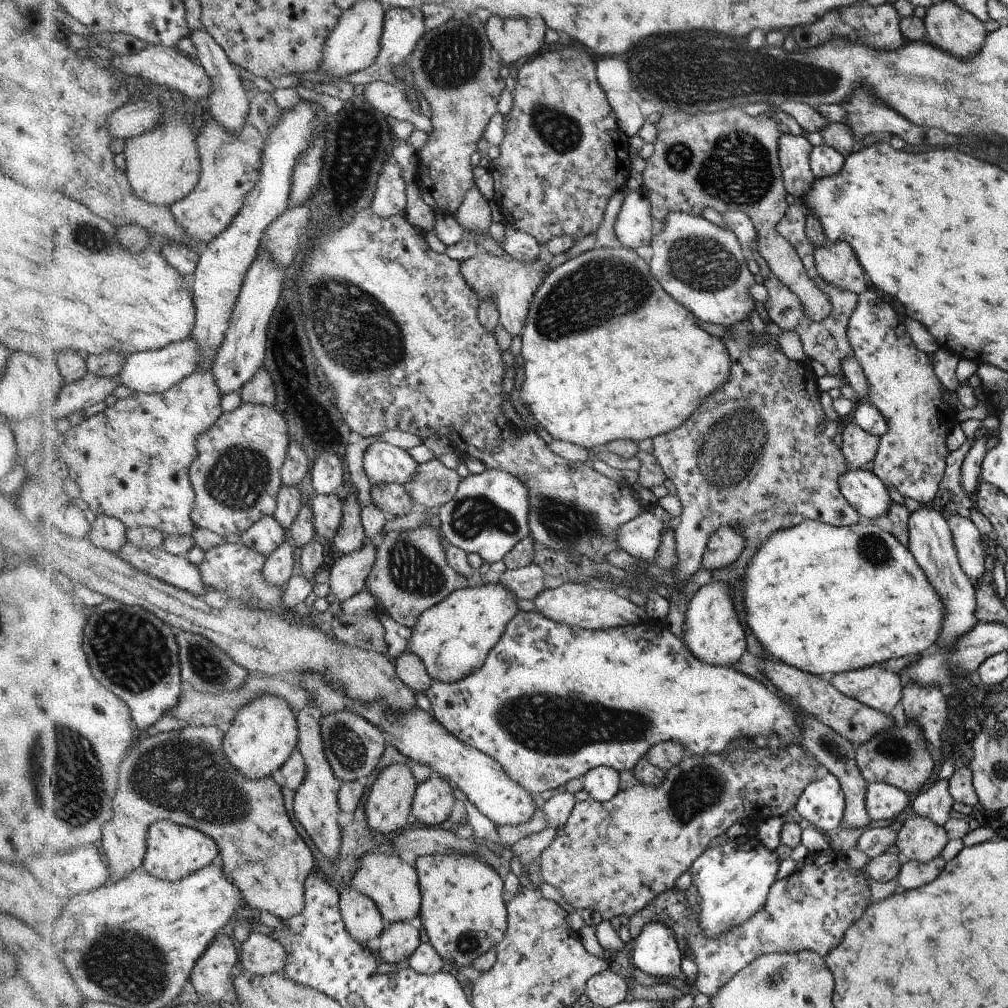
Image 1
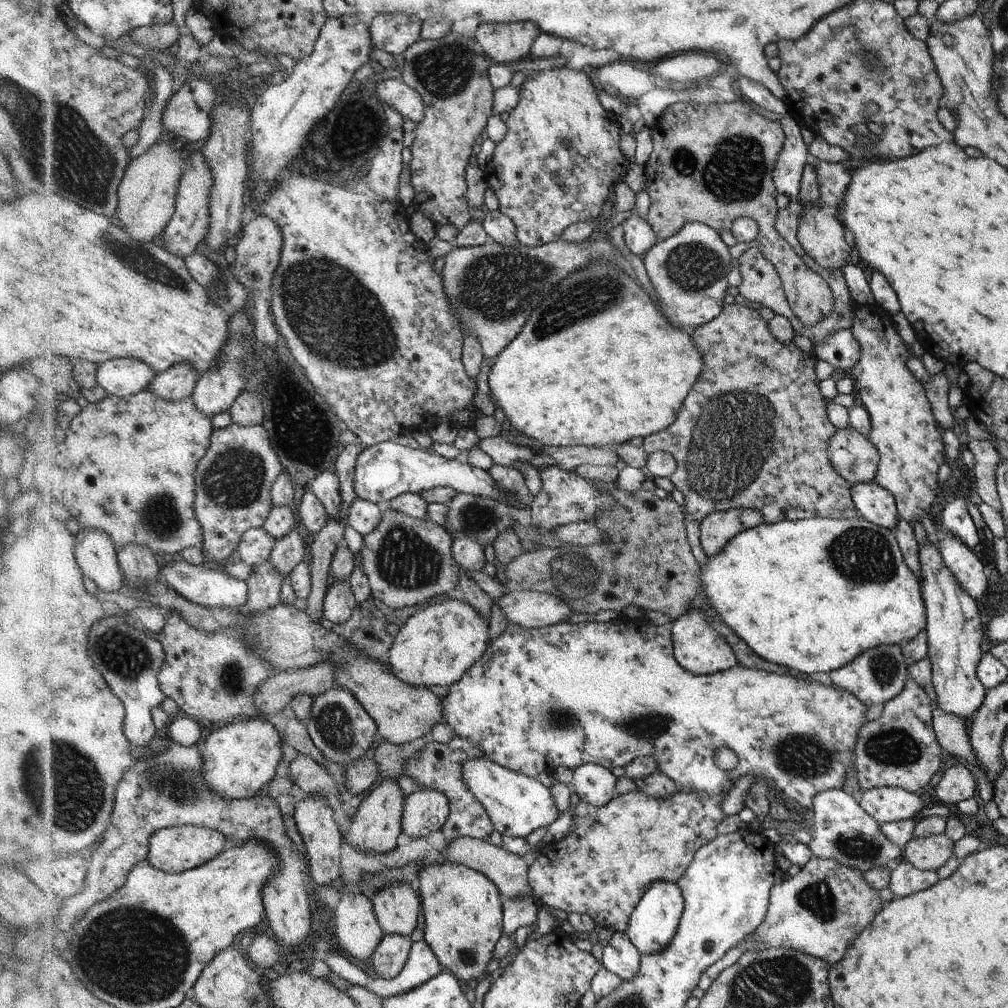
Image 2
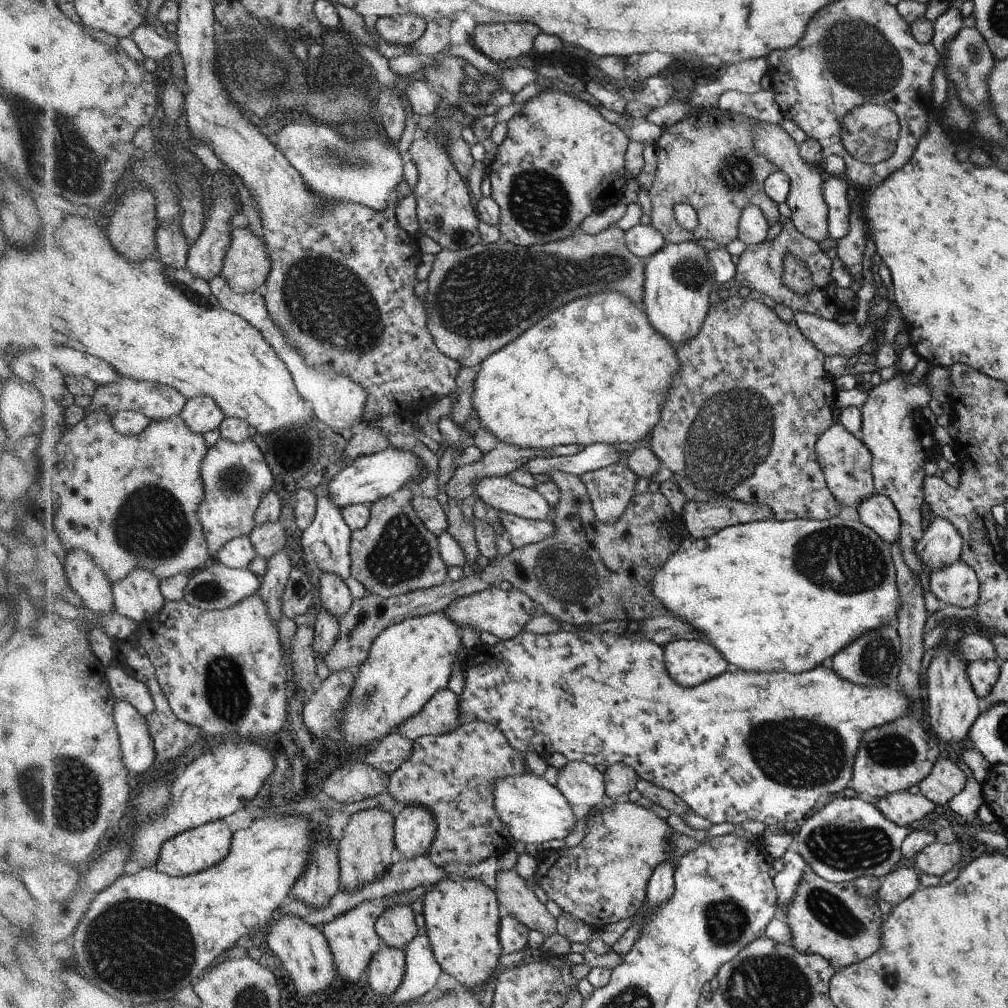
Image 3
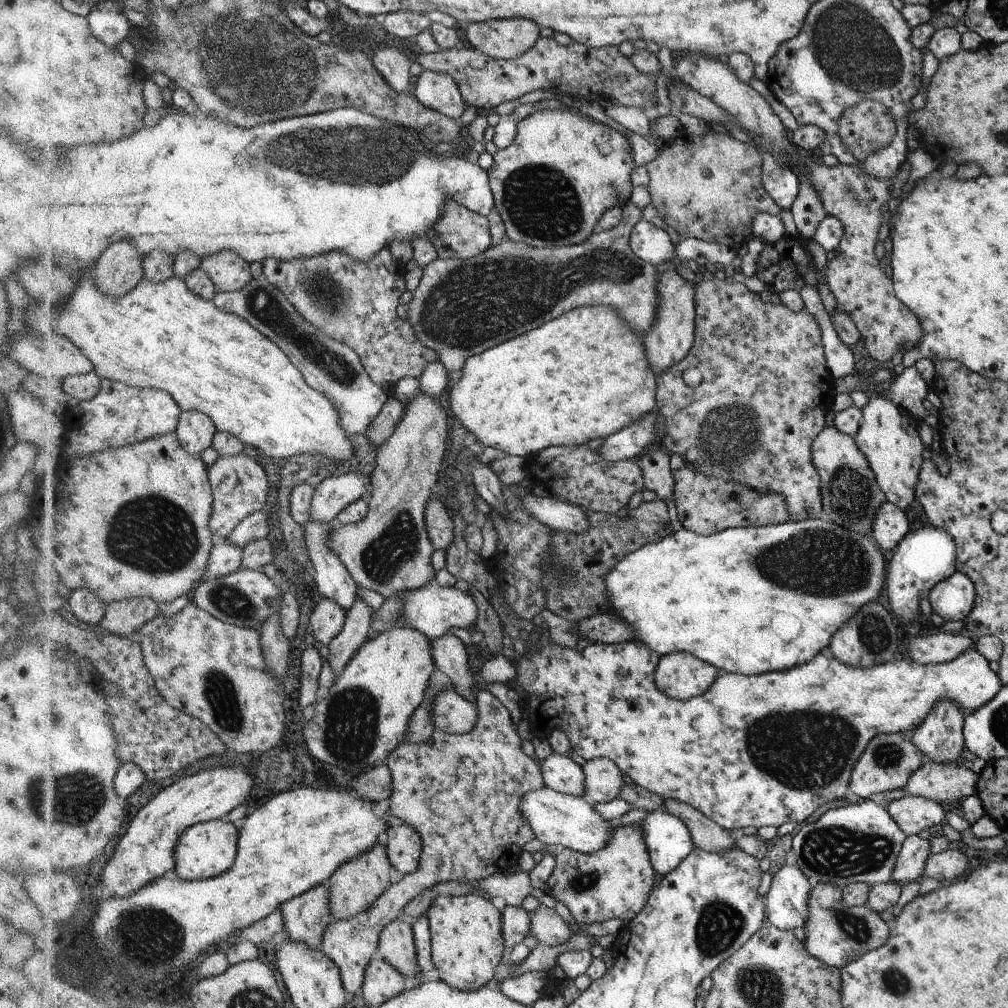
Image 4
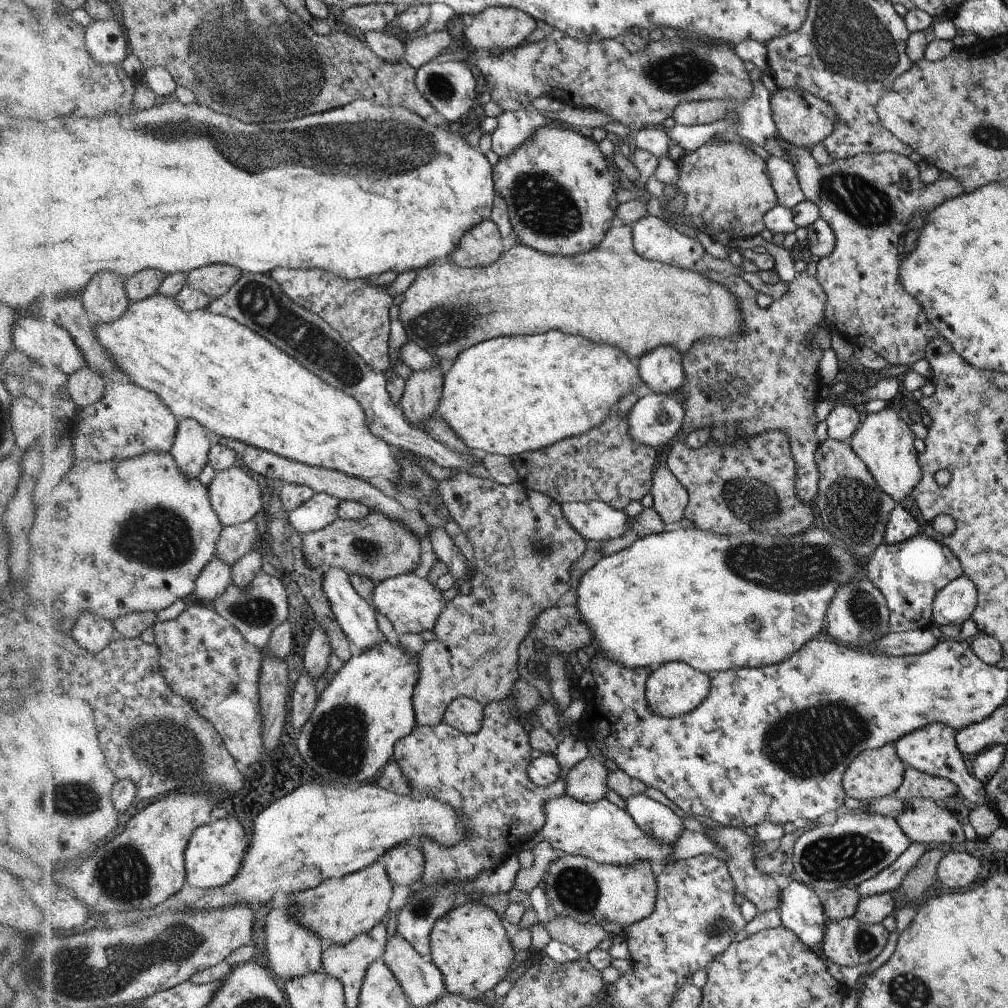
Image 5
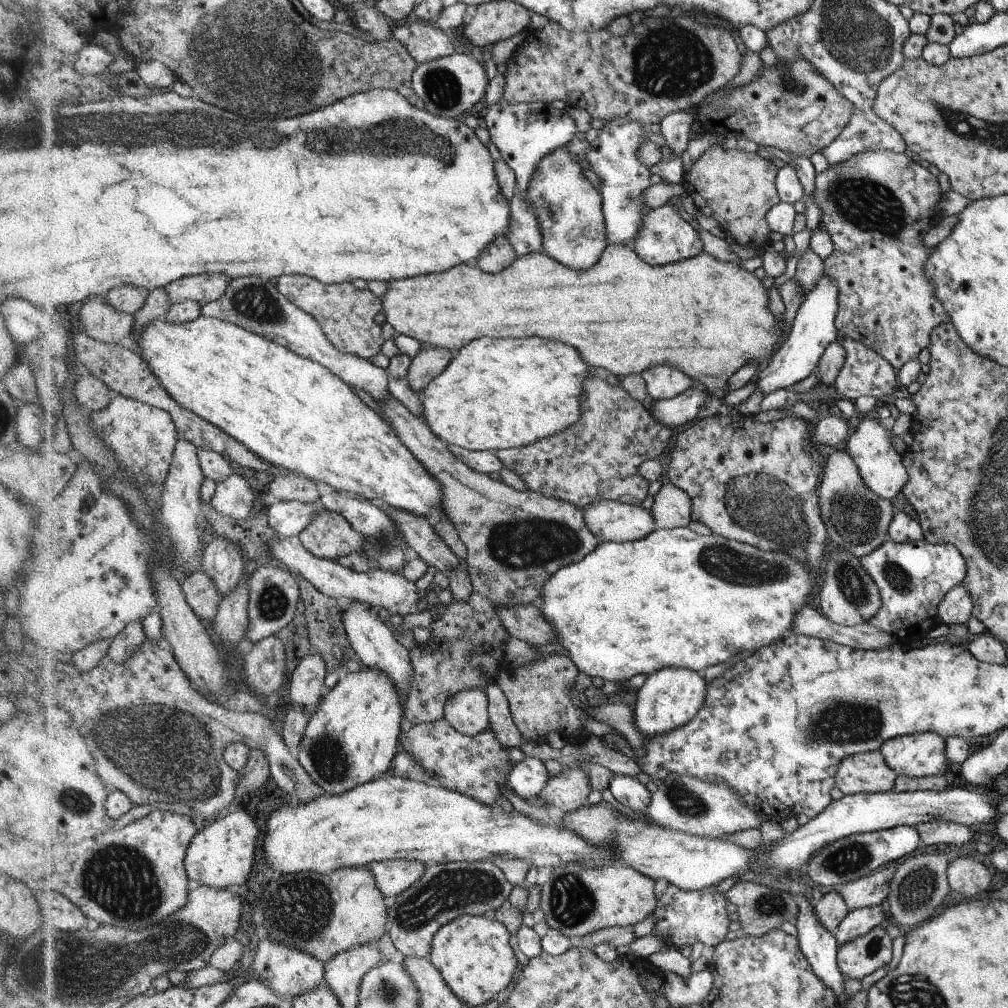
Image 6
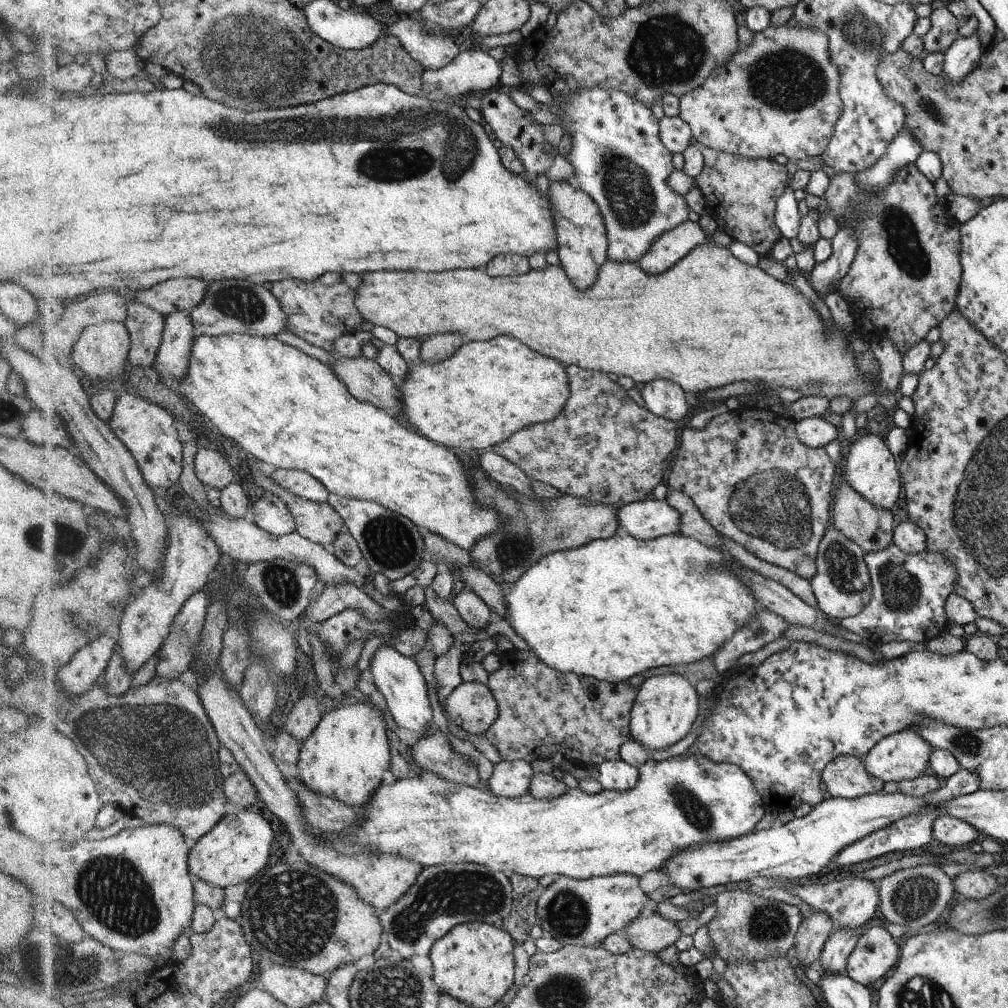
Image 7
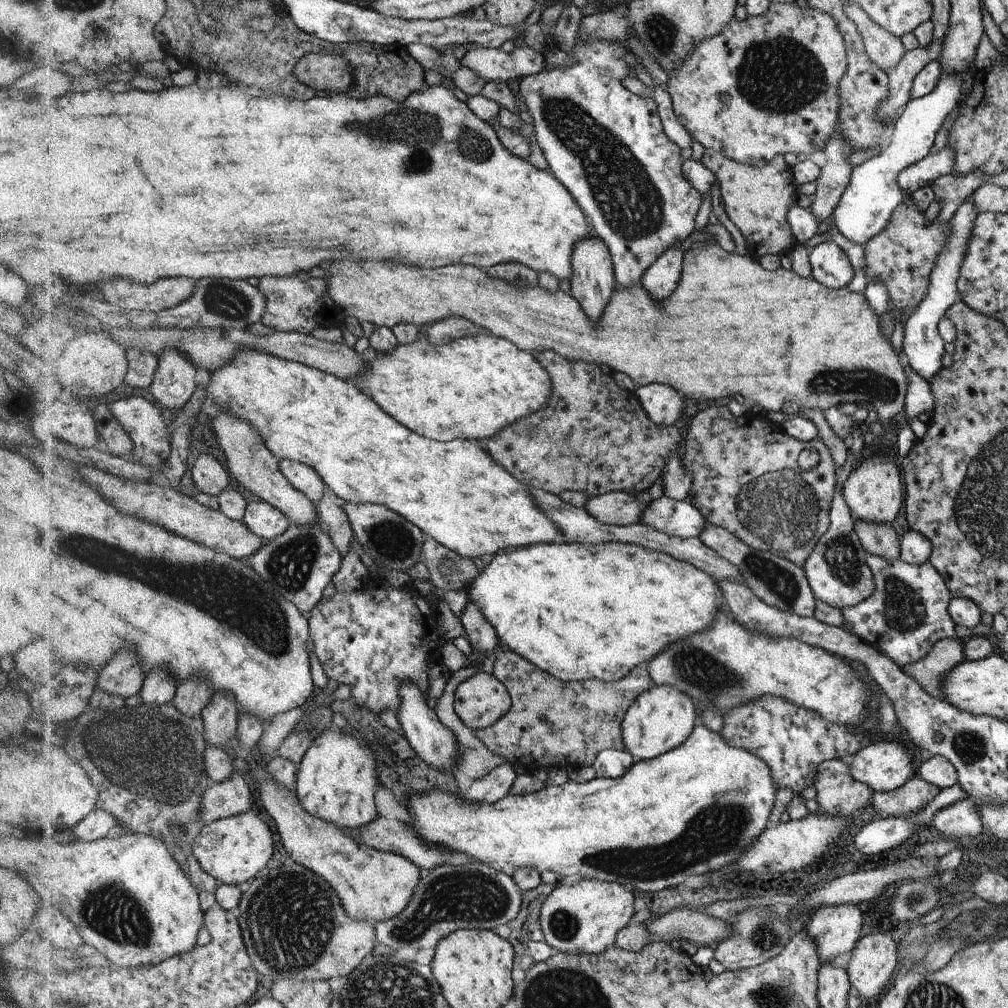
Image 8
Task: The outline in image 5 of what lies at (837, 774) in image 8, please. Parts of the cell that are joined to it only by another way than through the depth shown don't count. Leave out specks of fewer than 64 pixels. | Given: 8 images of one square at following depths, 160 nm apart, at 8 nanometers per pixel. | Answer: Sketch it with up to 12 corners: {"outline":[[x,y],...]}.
{"outline":[[895,742],[863,750],[843,778],[847,796],[893,796],[907,766]]}

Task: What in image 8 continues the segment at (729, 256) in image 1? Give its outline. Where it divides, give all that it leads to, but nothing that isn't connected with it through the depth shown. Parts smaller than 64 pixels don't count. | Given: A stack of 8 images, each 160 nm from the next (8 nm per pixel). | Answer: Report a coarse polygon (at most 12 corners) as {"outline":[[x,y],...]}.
{"outline":[[662,383],[637,387],[647,415],[660,426],[683,417],[685,396]]}

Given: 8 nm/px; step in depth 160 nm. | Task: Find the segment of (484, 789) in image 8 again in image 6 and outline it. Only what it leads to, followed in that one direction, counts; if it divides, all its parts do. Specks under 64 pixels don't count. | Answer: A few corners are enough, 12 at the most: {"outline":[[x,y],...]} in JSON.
{"outline":[[526,757],[508,777],[522,799],[540,794],[549,781],[544,761]]}

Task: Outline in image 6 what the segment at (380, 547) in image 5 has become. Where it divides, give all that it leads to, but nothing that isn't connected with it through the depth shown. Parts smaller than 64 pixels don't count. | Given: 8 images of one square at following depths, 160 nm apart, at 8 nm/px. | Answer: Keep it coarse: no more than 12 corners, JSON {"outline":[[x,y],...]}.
{"outline":[[321,508],[298,536],[333,561],[364,554],[366,539],[343,516]]}

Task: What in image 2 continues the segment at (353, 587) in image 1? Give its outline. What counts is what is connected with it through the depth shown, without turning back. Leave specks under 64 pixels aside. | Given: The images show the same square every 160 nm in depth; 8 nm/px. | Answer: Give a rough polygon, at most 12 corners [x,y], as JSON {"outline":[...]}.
{"outline":[[334,582],[322,604],[334,625],[350,618],[356,604],[349,582]]}

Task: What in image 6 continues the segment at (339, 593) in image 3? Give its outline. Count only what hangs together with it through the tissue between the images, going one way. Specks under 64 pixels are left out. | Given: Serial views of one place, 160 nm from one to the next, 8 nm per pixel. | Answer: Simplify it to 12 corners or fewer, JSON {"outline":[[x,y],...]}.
{"outline":[[314,650],[300,659],[291,680],[296,705],[318,706],[327,666]]}

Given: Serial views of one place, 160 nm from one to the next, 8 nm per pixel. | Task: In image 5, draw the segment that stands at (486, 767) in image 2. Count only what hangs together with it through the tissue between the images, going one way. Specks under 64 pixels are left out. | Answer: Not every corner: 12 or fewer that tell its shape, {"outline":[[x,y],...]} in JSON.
{"outline":[[551,798],[543,840],[597,863],[666,866],[674,844],[608,799]]}

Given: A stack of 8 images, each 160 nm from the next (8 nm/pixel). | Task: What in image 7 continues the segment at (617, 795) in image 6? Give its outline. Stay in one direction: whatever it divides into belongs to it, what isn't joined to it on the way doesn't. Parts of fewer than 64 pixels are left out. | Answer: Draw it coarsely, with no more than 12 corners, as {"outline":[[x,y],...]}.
{"outline":[[623,760],[603,762],[599,782],[609,791],[627,791],[640,778]]}

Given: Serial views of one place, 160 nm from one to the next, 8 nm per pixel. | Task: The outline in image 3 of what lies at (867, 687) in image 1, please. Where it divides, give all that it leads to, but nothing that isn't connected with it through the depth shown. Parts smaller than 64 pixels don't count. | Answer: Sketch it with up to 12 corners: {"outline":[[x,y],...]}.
{"outline":[[896,626],[870,630],[832,658],[860,686],[899,681]]}

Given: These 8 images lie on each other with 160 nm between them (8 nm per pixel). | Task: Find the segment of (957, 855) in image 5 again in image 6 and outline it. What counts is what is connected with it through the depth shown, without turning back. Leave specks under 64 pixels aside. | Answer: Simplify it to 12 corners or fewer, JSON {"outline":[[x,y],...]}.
{"outline":[[960,856],[947,865],[950,888],[968,898],[987,890],[987,864]]}

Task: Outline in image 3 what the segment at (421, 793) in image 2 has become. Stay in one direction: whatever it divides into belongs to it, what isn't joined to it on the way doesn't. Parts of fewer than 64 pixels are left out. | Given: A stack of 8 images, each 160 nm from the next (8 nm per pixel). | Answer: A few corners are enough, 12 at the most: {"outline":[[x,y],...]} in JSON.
{"outline":[[424,806],[400,807],[396,850],[424,856],[435,841],[436,820]]}

